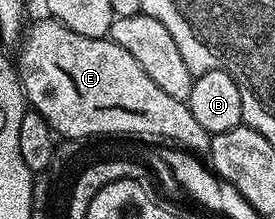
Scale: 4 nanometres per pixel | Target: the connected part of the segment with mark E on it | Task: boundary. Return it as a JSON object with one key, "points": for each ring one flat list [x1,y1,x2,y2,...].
{"points":[[54,18,46,19,37,21,32,28,30,25,24,31,21,37,21,43,17,48,17,51,19,51,17,71,19,81,23,87,23,95,26,103,34,111,39,112,41,118,45,118,45,122,49,122,51,131,55,133,56,137,83,142,86,141,86,136,160,136,163,142,170,142,172,145,178,146,180,149,186,149,190,153,206,153,211,136,205,130,205,126,201,126,201,122,197,122,197,118,193,118,189,106,184,101,178,100,177,98,169,98,169,94,165,94,165,90,161,90,161,86,157,86,157,82,153,82,153,78,149,78,149,74,145,74,145,70,141,70,141,66,137,66,136,60,128,52,121,50,121,46,117,46,110,38,101,40,97,38,85,38,81,34,69,30,64,24,59,23]]}

